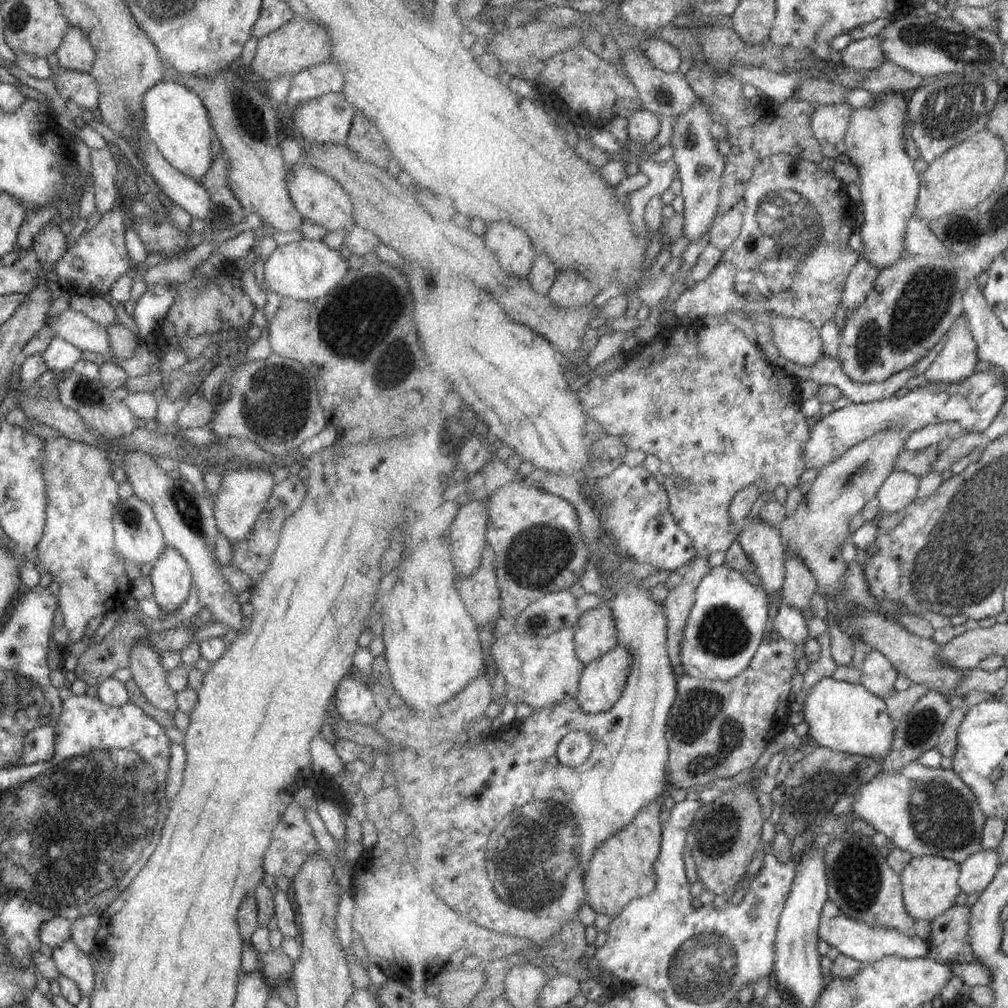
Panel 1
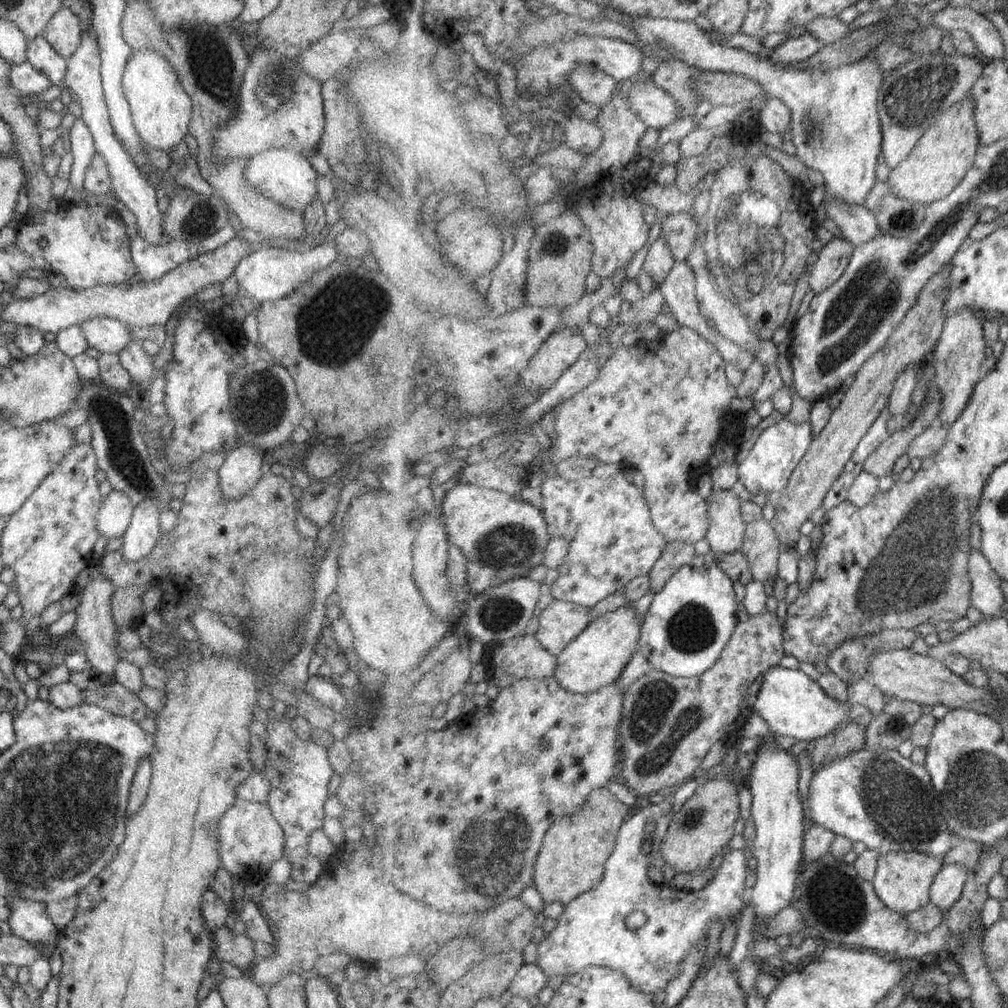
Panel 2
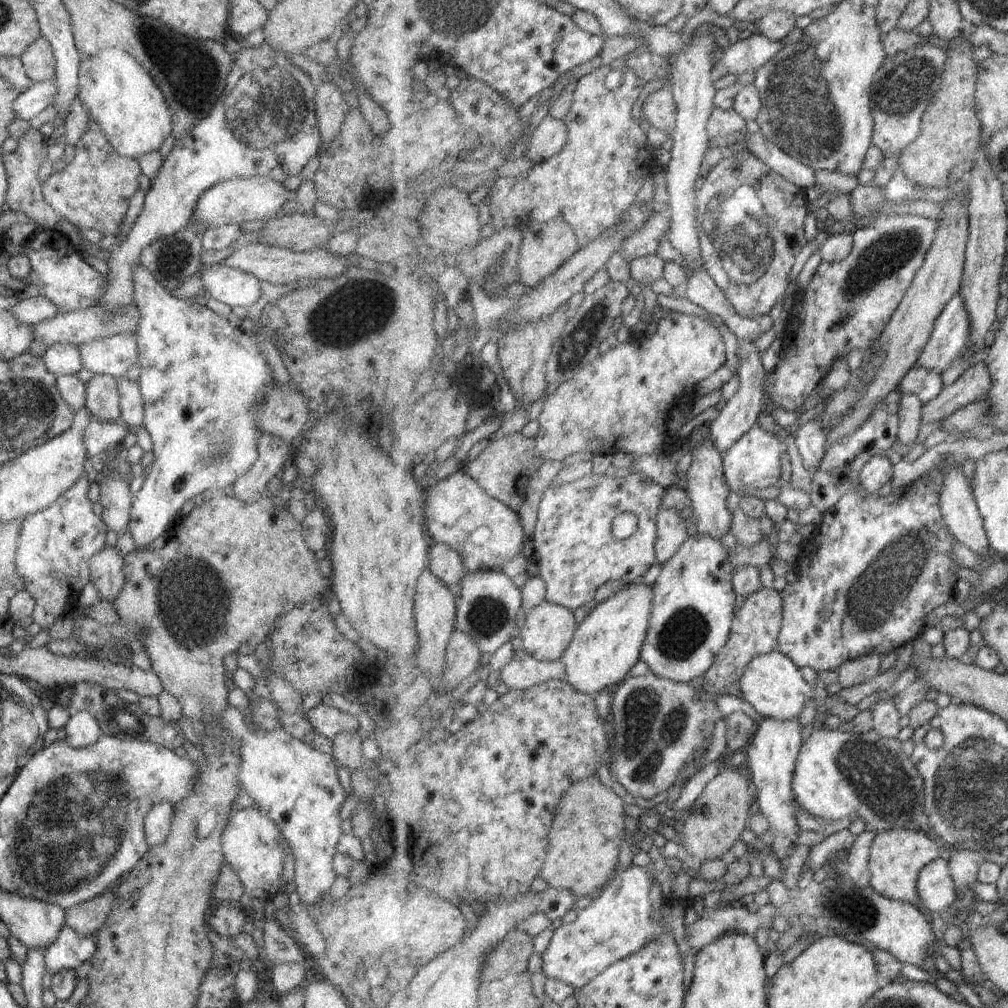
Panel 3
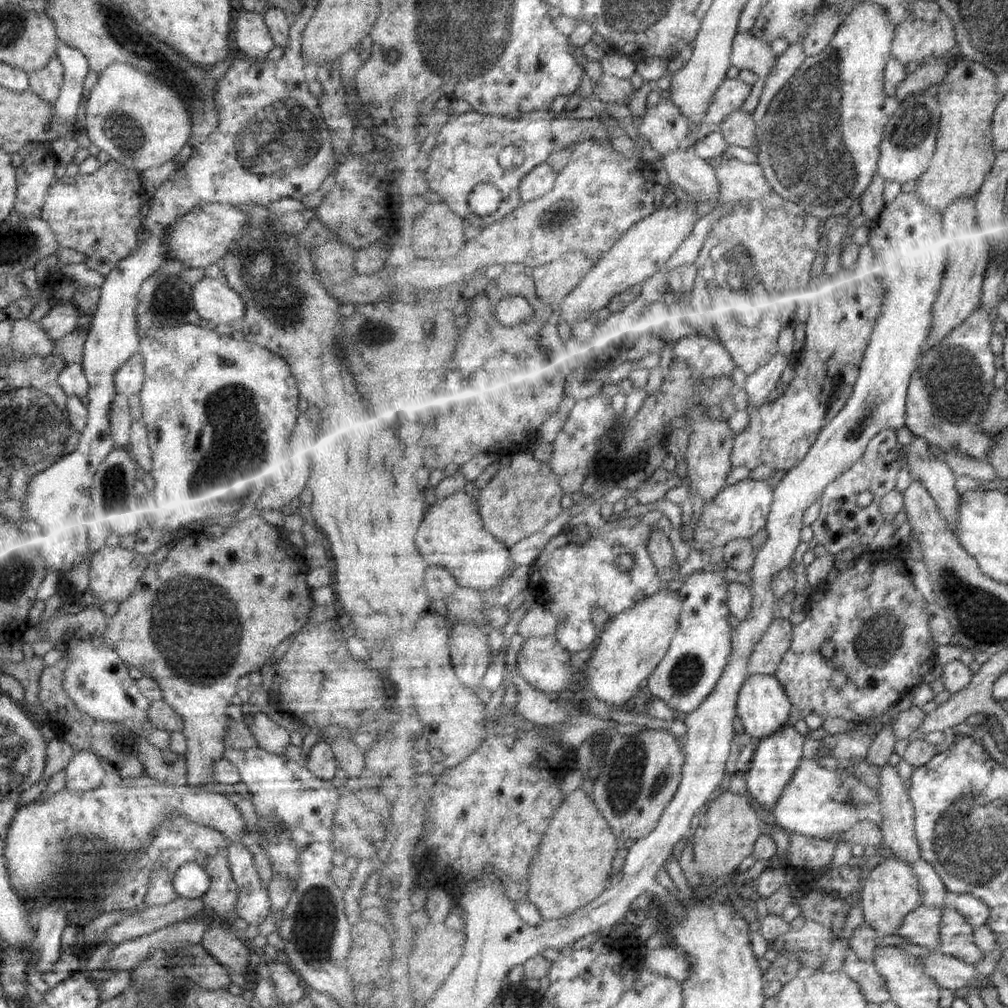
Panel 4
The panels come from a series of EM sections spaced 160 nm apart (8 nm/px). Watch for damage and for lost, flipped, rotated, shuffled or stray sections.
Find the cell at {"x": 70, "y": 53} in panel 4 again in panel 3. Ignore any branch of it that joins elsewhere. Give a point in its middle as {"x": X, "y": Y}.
{"x": 30, "y": 103}

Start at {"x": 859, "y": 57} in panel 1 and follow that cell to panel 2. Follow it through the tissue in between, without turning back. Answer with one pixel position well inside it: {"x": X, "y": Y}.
{"x": 804, "y": 48}

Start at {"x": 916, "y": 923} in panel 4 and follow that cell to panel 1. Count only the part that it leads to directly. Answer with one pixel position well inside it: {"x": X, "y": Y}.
{"x": 978, "y": 874}

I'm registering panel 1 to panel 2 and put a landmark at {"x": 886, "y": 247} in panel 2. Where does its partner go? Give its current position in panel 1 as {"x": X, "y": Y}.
{"x": 931, "y": 250}

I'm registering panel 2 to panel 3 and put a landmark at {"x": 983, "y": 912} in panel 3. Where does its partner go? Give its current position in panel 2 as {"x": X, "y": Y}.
{"x": 984, "y": 925}

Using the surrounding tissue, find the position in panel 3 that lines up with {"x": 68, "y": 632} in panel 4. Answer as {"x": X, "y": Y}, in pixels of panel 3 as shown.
{"x": 62, "y": 607}

